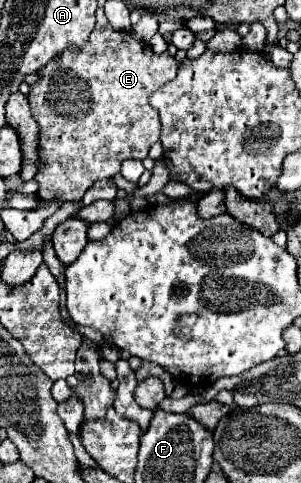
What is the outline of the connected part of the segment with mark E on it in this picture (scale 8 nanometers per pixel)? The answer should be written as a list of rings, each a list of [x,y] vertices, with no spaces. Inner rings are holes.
[[[96,25],[90,39],[82,49],[64,49],[60,57],[54,57],[44,69],[38,71],[38,81],[30,85],[32,117],[40,125],[38,133],[38,197],[46,201],[80,201],[86,189],[100,181],[112,179],[120,173],[120,165],[126,159],[144,159],[148,149],[160,137],[160,121],[156,109],[148,103],[148,97],[160,89],[160,85],[176,77],[178,63],[170,53],[154,53],[144,41],[136,41],[128,31],[116,31],[110,25]]]

